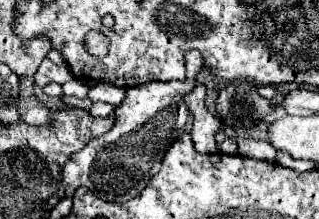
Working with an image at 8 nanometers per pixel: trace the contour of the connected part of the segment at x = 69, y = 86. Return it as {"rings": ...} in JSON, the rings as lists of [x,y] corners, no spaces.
{"rings":[[[76,78],[62,84],[62,90],[64,90],[64,96],[76,96],[76,98],[86,98],[86,94],[88,94],[88,88],[82,82],[78,82]]]}

